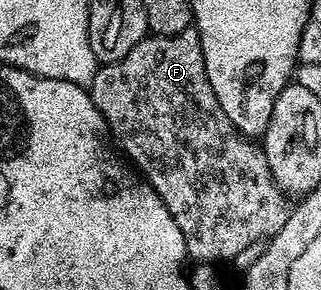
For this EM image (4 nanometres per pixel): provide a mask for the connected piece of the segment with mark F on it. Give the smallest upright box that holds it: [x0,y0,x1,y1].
[89,26,289,265]

